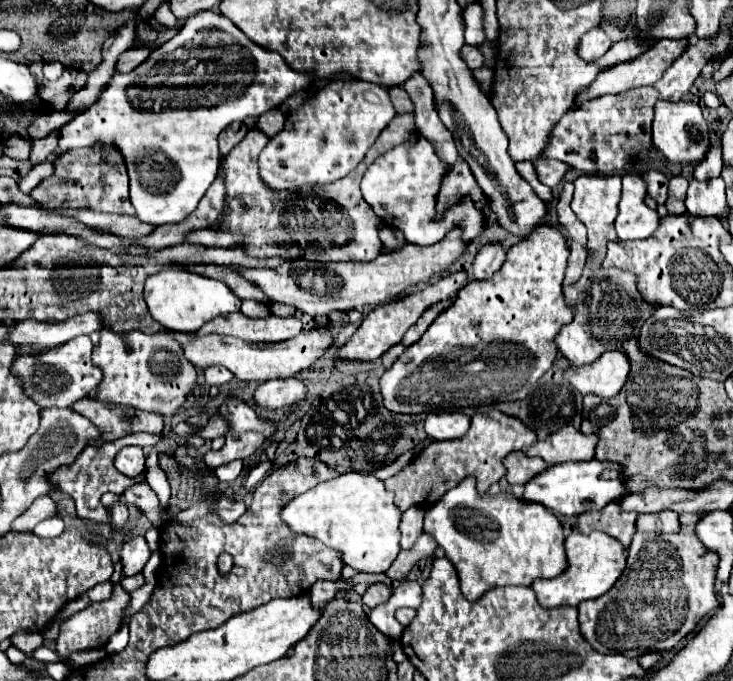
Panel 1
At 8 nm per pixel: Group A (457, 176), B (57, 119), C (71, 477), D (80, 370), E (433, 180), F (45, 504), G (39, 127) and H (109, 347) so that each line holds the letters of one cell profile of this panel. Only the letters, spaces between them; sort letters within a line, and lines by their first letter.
A
B G
C
D
E
F
H

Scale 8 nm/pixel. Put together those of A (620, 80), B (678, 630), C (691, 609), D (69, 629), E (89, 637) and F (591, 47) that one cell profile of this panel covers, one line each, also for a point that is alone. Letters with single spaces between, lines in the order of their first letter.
A
B C
D E
F

